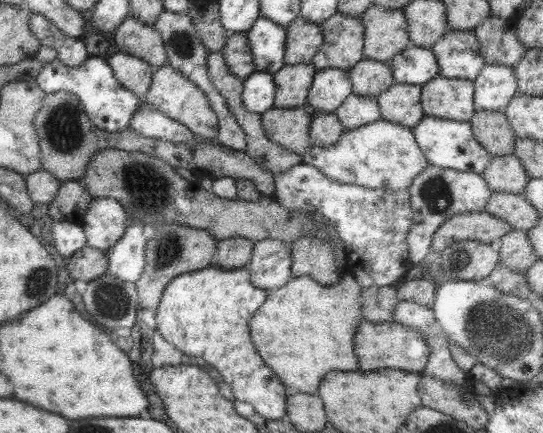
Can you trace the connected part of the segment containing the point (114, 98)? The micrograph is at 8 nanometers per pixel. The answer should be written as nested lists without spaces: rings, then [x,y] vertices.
[[[88,57],[76,67],[68,67],[54,58],[52,61],[44,63],[42,70],[34,80],[45,94],[64,91],[76,96],[92,125],[110,135],[115,135],[128,127],[128,121],[130,121],[132,113],[138,109],[138,103],[142,98],[124,89],[114,79],[113,71],[107,62],[98,57]]]

